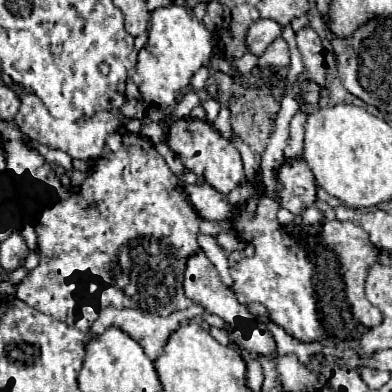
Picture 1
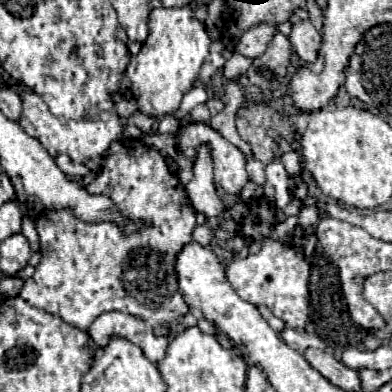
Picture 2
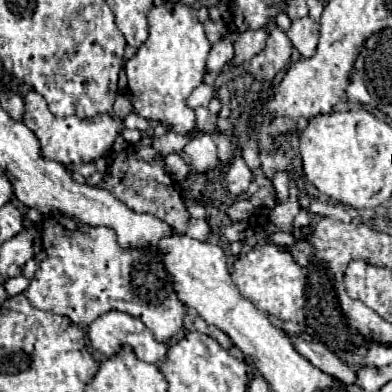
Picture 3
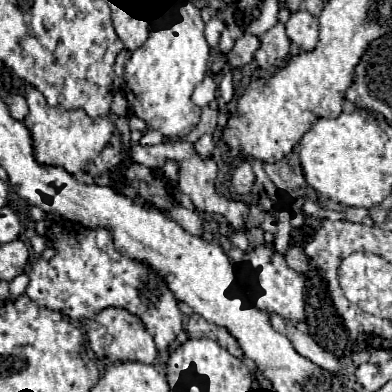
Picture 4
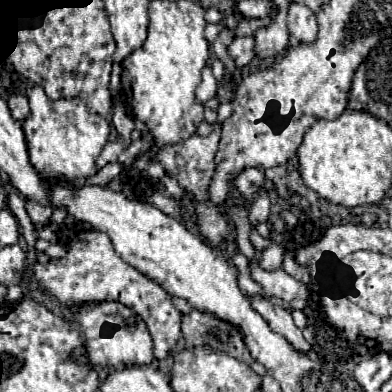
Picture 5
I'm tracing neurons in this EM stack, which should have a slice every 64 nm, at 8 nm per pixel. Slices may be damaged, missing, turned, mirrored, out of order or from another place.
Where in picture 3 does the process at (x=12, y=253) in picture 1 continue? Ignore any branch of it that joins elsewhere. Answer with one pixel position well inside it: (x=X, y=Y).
(x=13, y=254)

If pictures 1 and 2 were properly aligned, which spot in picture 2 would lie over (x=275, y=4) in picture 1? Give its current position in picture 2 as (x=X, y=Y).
(x=275, y=4)

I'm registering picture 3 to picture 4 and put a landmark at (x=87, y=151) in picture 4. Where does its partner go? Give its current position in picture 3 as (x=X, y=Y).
(x=87, y=151)

